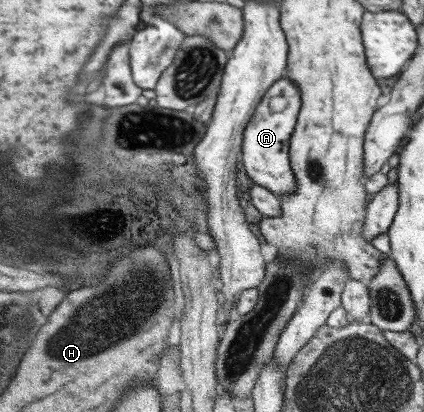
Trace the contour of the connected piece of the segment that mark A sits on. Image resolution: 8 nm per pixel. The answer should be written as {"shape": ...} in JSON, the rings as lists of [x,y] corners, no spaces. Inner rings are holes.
{"shape":[[[287,77],[277,80],[265,91],[260,98],[255,111],[251,114],[244,131],[244,145],[242,168],[243,175],[247,183],[260,185],[261,188],[269,190],[277,196],[295,191],[297,188],[296,178],[289,170],[289,160],[287,160],[287,142],[295,127],[297,113],[300,108],[300,94],[295,84]],[[273,98],[283,98],[285,106],[281,110],[275,110],[269,106]]]}

